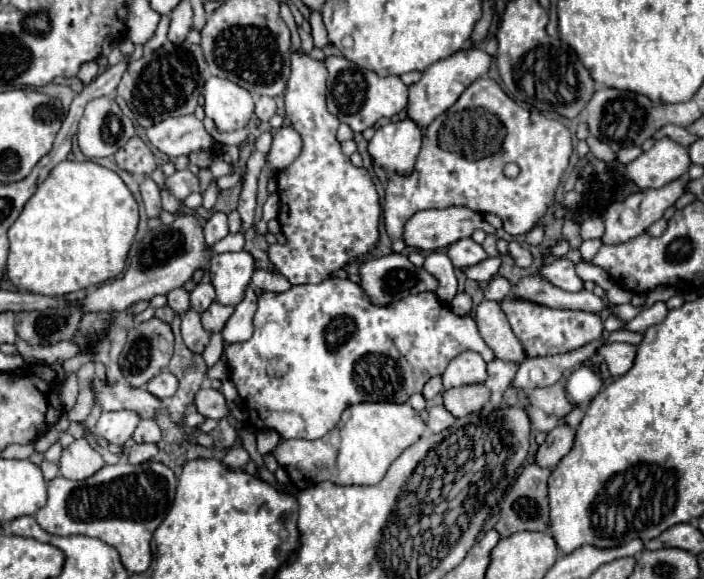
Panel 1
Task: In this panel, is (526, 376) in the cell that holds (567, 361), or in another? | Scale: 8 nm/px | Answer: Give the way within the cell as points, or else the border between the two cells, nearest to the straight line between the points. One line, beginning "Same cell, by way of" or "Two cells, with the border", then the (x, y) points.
Same cell, by way of (545, 365), (526, 366)

